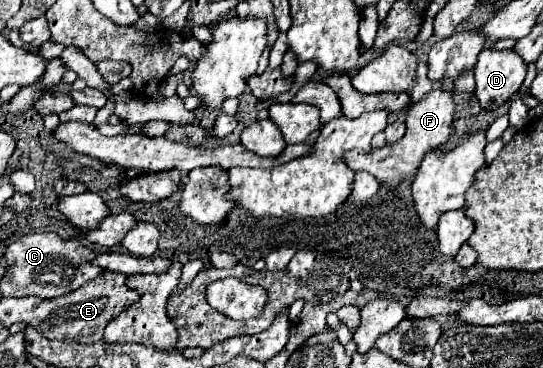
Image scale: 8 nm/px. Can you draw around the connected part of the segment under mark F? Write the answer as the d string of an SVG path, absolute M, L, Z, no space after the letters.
M430 91L424 95L418 103L414 103L406 115L406 135L382 149L370 149L368 153L362 151L346 151L344 153L344 163L352 171L370 171L372 175L378 177L380 183L384 185L398 185L402 179L412 177L422 161L422 157L432 151L442 147L452 131L452 121L454 121L454 99L452 91Z

